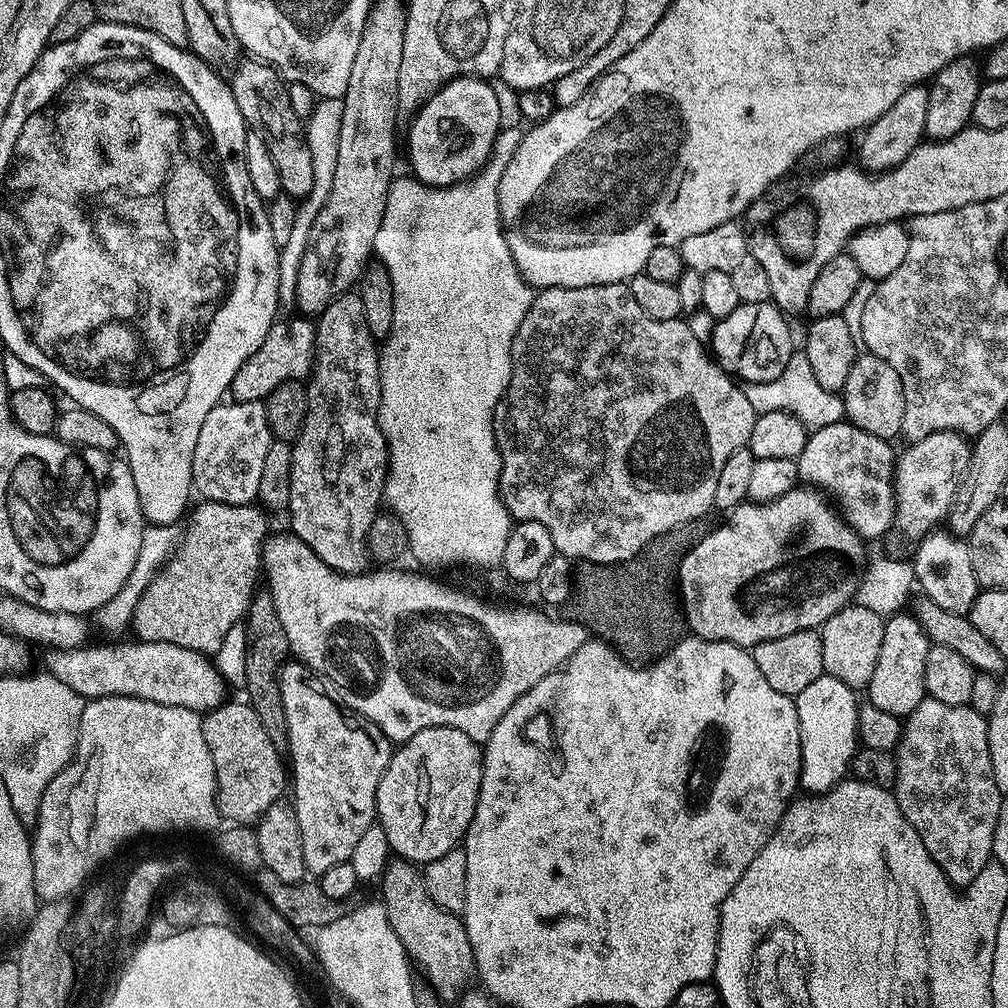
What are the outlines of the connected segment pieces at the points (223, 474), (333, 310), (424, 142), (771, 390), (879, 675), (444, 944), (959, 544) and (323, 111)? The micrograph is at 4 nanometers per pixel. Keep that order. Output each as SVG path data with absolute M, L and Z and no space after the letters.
M232 400L217 404L210 414L206 414L206 422L202 422L202 430L198 434L198 446L194 446L193 489L199 495L201 492L204 500L234 506L253 503L262 479L266 450L270 450L273 439L261 401Z
M355 291L345 292L343 296L330 302L326 310L320 313L316 325L316 358L312 366L312 375L307 381L308 405L306 406L306 422L292 444L292 469L290 470L290 502L287 519L292 519L290 531L302 543L310 548L319 560L335 572L360 574L370 564L368 554L368 531L382 508L384 499L384 483L388 477L388 443L380 429L378 410L380 409L380 354L378 341L370 334L370 326L366 326L366 314L362 310L362 298Z
M478 76L447 80L411 117L410 124L408 152L412 155L411 171L421 184L438 188L449 188L475 176L492 156L492 147L502 127L498 98L494 98L492 84Z
M802 350L793 351L786 370L778 378L771 379L770 382L744 384L743 389L757 415L782 411L792 413L812 432L822 426L841 423L845 419L843 397L818 385L818 378L810 367L810 360Z
M901 610L885 619L878 666L874 666L874 678L870 678L866 689L867 703L901 718L909 716L926 699L926 654L930 647L926 630L916 621L915 615L906 613Z
M389 859L382 877L383 884L382 903L409 961L416 968L420 967L421 974L428 979L427 987L441 1001L459 1001L471 985L468 983L476 976L476 959L463 919L455 913L442 910L432 901L430 894L426 894L421 869L411 860Z
M933 530L915 545L916 557L911 557L910 563L916 572L916 584L918 585L925 597L934 602L938 602L938 606L942 606L942 610L950 610L950 614L958 614L959 616L968 616L971 613L976 597L980 595L982 589L978 578L974 574L974 562L972 561L972 551L968 545L967 539L959 536L953 536L947 530Z
M317 99L312 113L307 117L305 136L310 146L310 158L313 159L313 185L310 193L297 205L293 231L289 241L280 248L280 257L277 260L276 293L277 301L291 307L296 300L298 272L301 269L305 252L312 238L313 224L321 213L322 206L326 206L326 198L330 198L330 186L334 186L334 170L338 166L338 134L342 130L343 99Z

